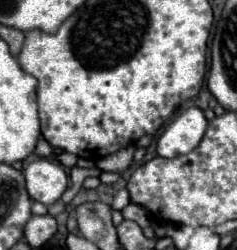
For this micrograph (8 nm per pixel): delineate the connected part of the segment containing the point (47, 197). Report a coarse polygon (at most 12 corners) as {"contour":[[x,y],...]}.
{"contour":[[45,158],[23,170],[31,200],[57,202],[67,188],[63,166]]}

